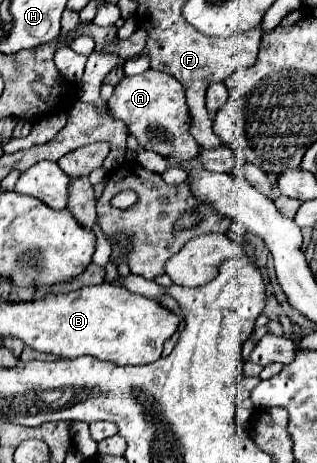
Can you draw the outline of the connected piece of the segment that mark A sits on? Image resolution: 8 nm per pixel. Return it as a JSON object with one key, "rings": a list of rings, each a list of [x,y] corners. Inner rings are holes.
{"rings":[[[149,69],[135,77],[123,77],[109,99],[109,115],[127,125],[137,139],[139,149],[155,151],[167,159],[191,159],[199,151],[197,141],[189,135],[189,109],[185,105],[185,91],[181,83],[161,71]]]}

